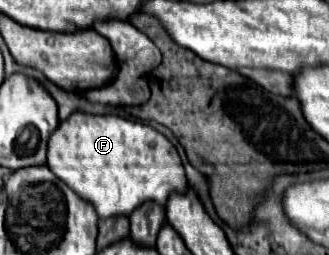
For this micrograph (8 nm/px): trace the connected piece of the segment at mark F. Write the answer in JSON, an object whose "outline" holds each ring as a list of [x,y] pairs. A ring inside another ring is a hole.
{"outline":[[[77,110],[67,120],[59,122],[57,130],[49,136],[47,164],[55,176],[59,176],[69,188],[73,188],[81,198],[89,200],[95,206],[99,218],[119,214],[129,216],[137,206],[141,206],[147,200],[155,200],[161,206],[165,206],[169,194],[173,190],[181,192],[187,184],[181,158],[175,146],[161,132],[140,121],[116,114],[85,114]]]}

